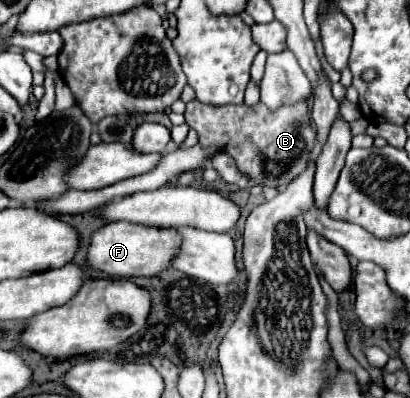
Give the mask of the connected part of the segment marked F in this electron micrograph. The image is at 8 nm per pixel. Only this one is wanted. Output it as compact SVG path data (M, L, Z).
M121 220L121 222L111 222L93 234L87 250L87 260L89 268L101 270L109 276L121 276L121 278L157 276L159 272L171 268L171 262L179 254L181 242L183 238L175 228L157 228Z

